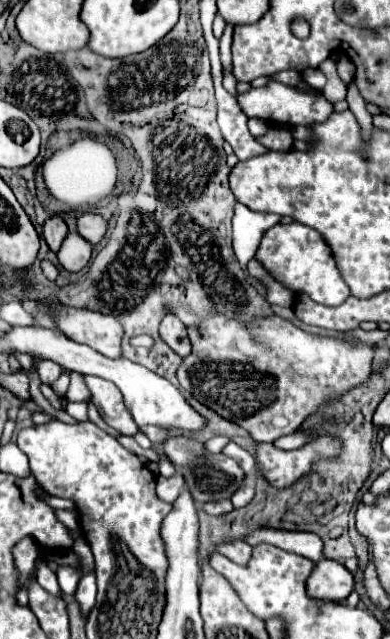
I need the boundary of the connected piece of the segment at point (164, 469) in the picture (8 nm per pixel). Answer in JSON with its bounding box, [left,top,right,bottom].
[153,447,175,478]

